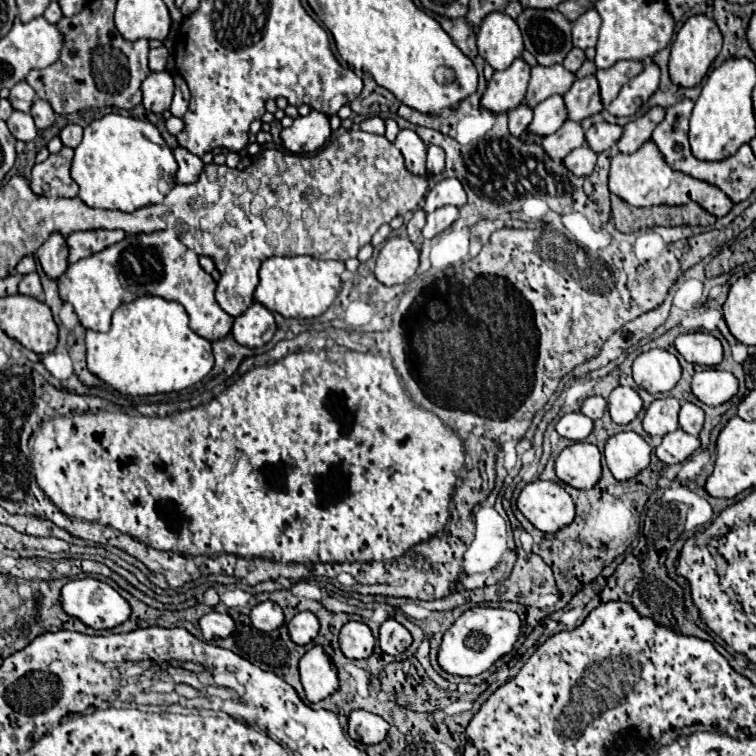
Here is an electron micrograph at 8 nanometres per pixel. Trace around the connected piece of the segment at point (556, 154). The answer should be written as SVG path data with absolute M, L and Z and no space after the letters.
M564 122L560 130L556 130L550 136L542 138L542 150L552 158L552 160L562 160L568 152L572 152L578 146L584 146L584 130L578 122Z

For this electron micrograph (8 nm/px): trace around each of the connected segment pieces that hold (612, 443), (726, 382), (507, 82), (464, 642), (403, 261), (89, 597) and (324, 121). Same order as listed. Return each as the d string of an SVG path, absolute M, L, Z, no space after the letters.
M620 432L606 442L604 458L616 480L624 482L638 476L650 464L652 448L636 432Z
M706 368L694 374L692 392L700 402L708 406L720 406L738 392L738 380L732 372Z
M522 58L514 60L510 68L494 72L484 96L480 98L480 108L486 108L494 114L502 114L520 106L524 102L528 82L530 66Z
M472 608L466 610L442 638L438 662L444 672L456 676L478 676L486 672L498 658L508 654L520 634L520 618L504 608Z
M388 238L376 258L374 276L384 286L404 284L418 270L418 248L408 238Z
M96 578L66 582L62 588L62 608L94 630L116 628L130 616L130 604L110 584Z
M312 110L312 114L300 116L294 120L294 124L290 128L284 128L280 132L280 138L288 152L306 156L306 154L322 148L326 144L326 140L330 138L330 132L332 130L330 130L328 116Z

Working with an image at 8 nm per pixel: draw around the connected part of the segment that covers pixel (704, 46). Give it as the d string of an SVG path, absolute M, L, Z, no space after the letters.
M704 14L690 16L684 22L684 26L678 30L678 34L676 34L674 42L672 42L672 50L670 50L670 80L676 86L682 86L682 88L692 88L692 86L700 84L702 78L706 76L710 64L718 56L718 52L720 52L720 30L716 30L716 22L712 22Z

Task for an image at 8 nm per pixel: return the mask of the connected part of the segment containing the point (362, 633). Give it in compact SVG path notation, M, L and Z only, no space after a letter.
M348 622L340 630L340 650L346 658L368 658L374 652L374 636L364 622Z

